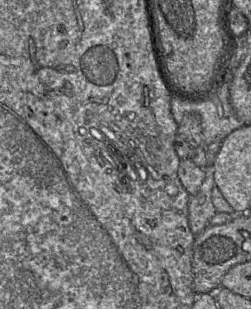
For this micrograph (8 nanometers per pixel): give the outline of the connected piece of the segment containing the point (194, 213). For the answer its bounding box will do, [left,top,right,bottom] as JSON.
[188,167,216,235]

